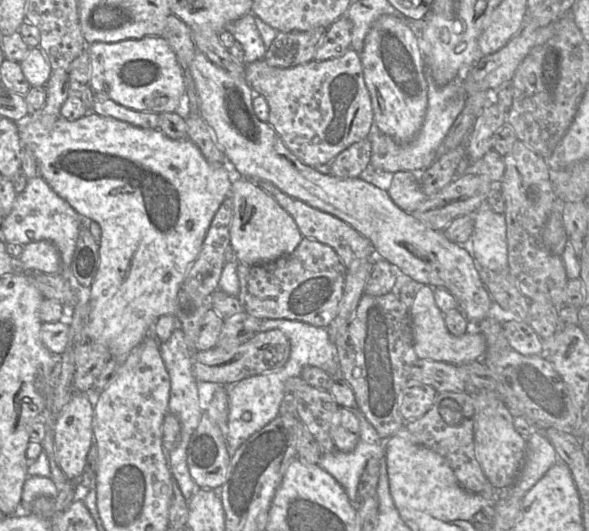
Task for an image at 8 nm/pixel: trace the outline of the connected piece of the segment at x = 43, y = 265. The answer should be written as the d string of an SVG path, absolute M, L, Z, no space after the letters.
M47 240L35 241L23 246L18 259L28 268L44 274L61 272L61 261L57 248Z

